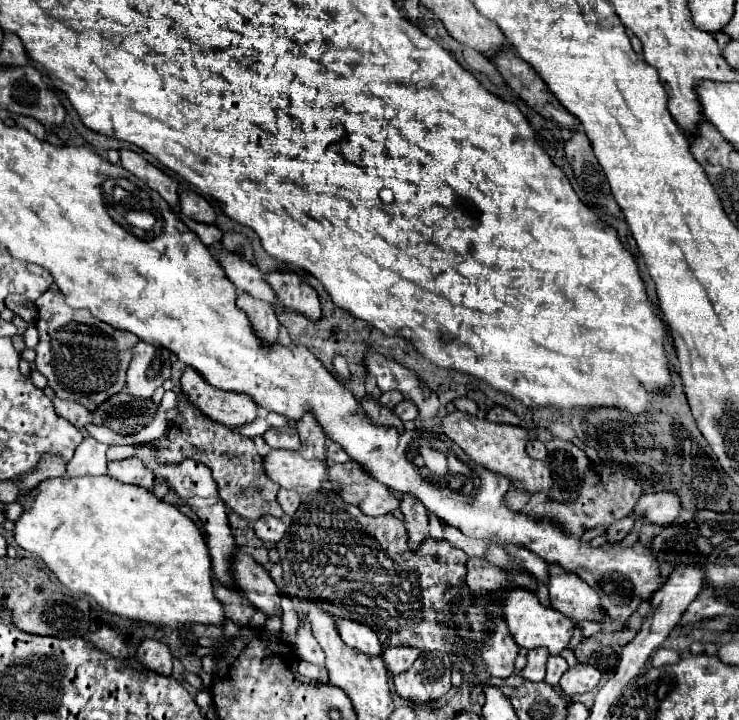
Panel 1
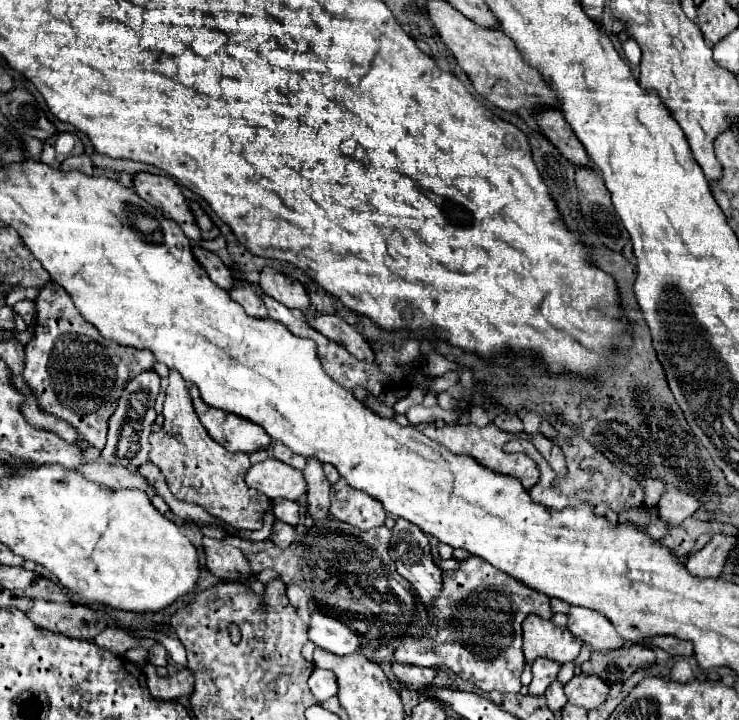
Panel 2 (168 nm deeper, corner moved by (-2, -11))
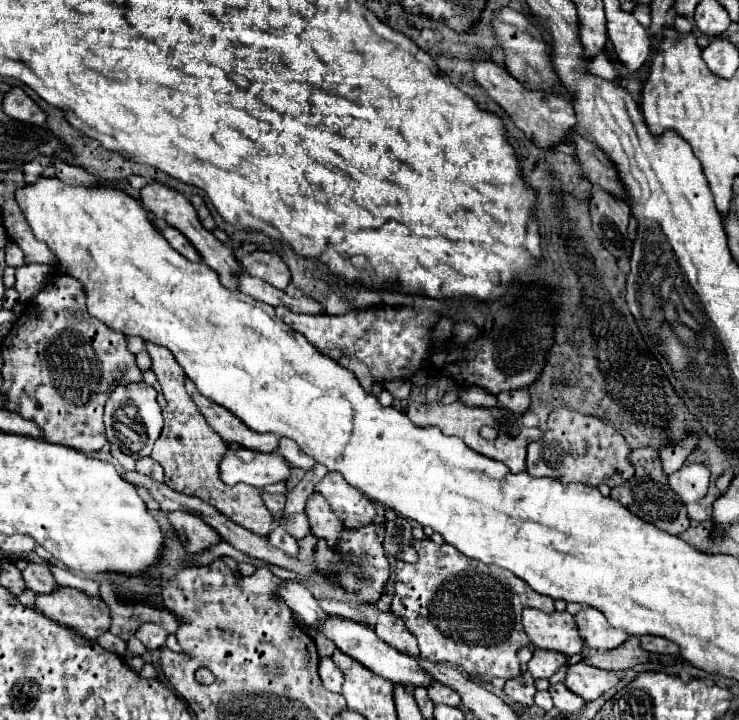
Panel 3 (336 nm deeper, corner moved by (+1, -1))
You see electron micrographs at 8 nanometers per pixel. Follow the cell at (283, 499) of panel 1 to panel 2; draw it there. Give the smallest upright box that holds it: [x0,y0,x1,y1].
[274,500,300,526]

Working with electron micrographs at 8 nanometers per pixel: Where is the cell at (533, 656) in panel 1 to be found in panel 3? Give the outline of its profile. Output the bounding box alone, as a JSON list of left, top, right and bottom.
[527,648,567,678]

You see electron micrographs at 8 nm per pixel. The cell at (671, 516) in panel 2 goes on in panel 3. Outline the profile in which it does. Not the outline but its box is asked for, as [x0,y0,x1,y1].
[669,464,711,504]

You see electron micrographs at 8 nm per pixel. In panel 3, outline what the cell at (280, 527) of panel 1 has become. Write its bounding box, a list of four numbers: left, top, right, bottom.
[281,514,309,538]

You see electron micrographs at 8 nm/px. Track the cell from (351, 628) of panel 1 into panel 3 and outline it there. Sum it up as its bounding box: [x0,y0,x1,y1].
[273,582,327,634]

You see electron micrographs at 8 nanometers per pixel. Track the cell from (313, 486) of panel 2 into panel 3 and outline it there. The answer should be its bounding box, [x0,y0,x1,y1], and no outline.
[305,494,345,550]

